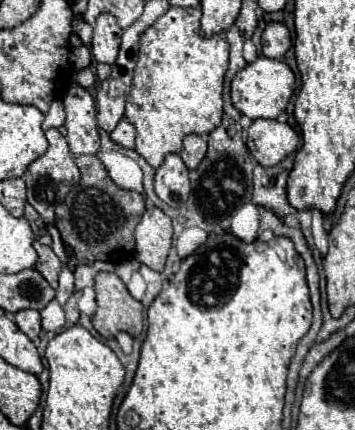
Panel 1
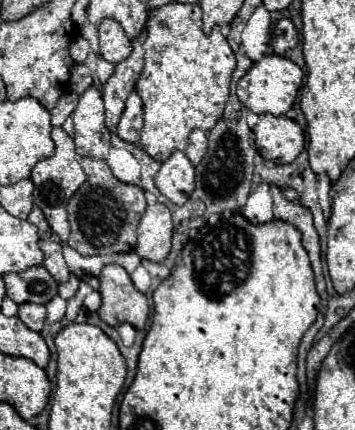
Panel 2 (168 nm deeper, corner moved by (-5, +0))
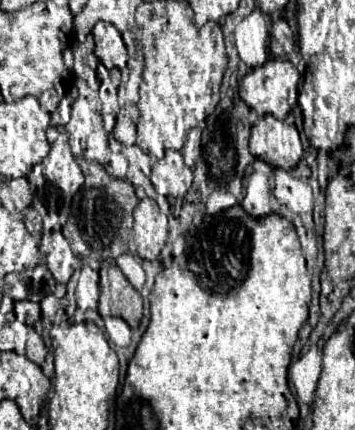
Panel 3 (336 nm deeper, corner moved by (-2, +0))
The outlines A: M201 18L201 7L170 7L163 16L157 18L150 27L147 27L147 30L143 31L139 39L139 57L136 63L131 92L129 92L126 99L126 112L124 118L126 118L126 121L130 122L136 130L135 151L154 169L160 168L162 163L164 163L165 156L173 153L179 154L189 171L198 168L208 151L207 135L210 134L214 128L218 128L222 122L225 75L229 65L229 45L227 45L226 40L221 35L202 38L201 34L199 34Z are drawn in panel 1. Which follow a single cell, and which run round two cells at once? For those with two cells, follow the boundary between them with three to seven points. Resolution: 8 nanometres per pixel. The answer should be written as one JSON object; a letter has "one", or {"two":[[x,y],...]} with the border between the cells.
{"A":{"two":[[206,136],[197,133],[188,134],[182,140],[182,148],[179,153]]}}

